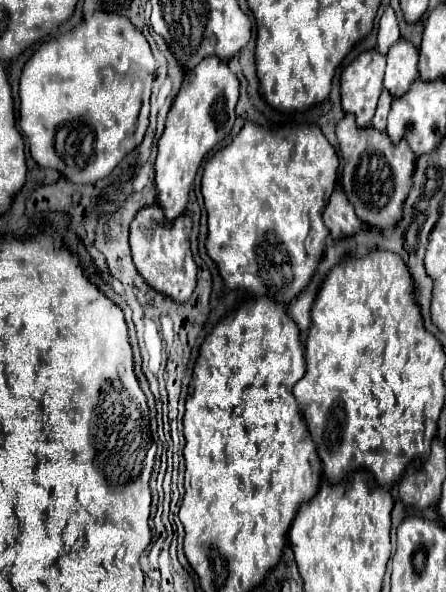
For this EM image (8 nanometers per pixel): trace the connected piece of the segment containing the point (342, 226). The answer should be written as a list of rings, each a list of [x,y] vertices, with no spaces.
[[[339,185],[333,189],[333,195],[325,207],[323,217],[333,239],[355,235],[361,229],[361,221],[357,219],[353,205],[349,203],[347,195],[341,191]]]

